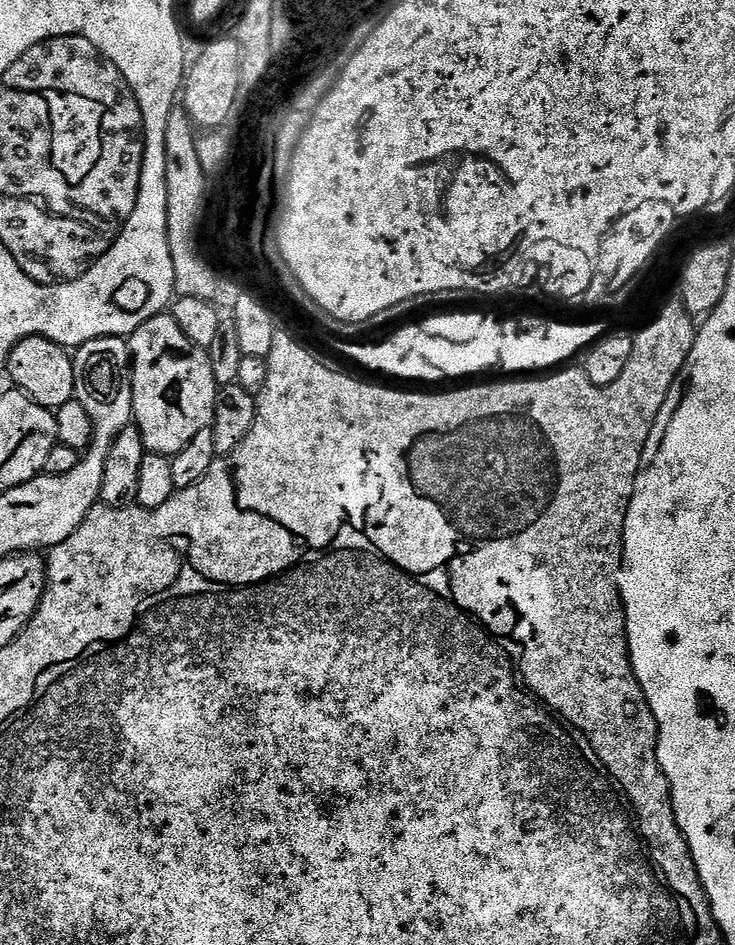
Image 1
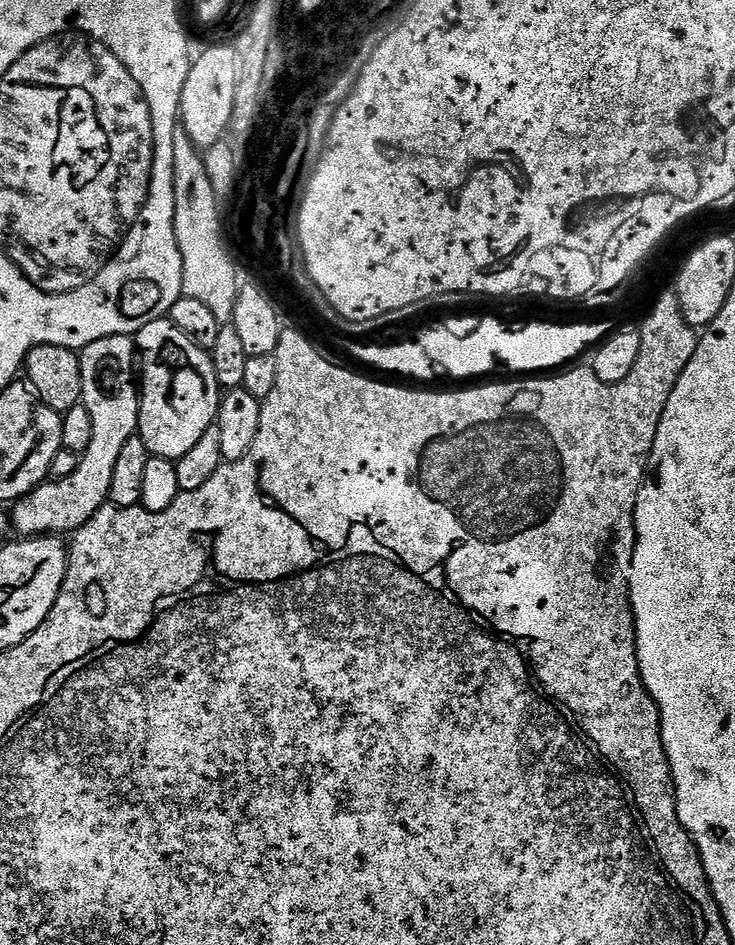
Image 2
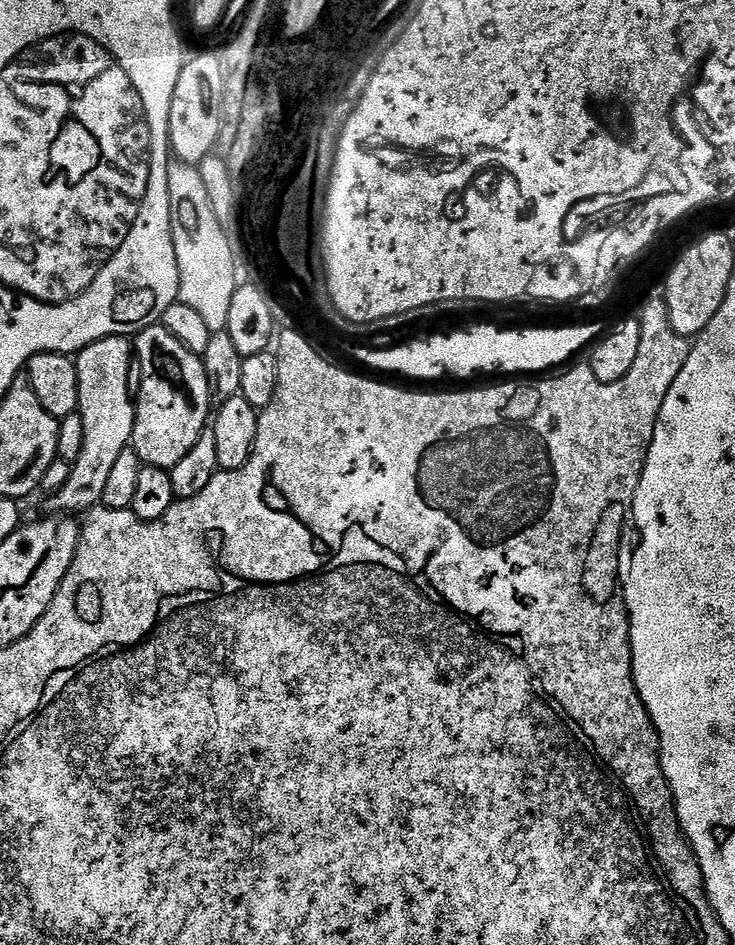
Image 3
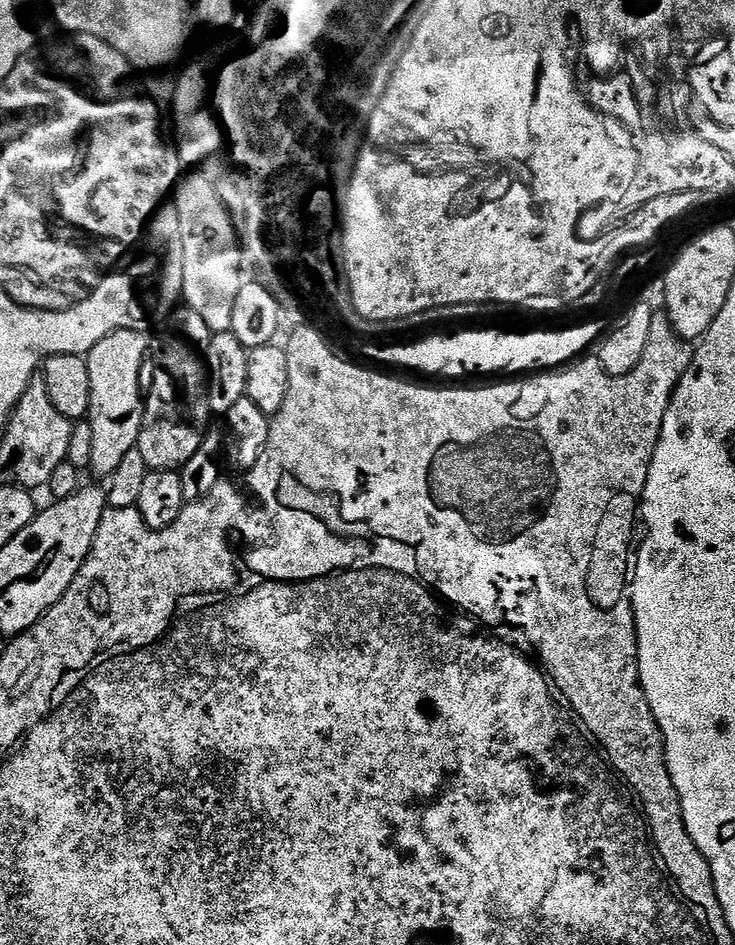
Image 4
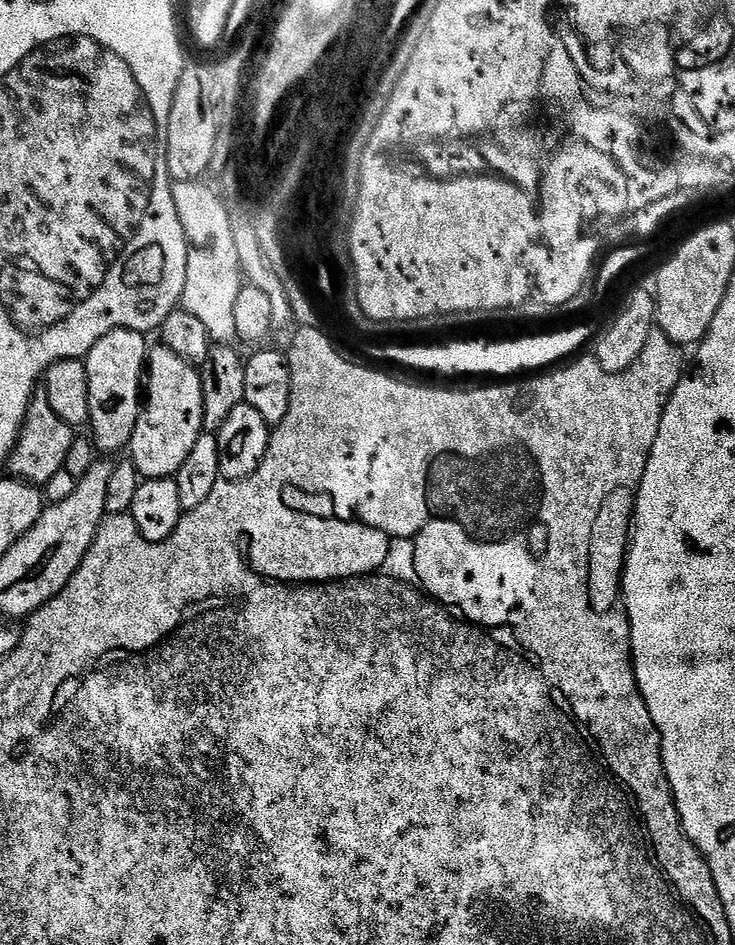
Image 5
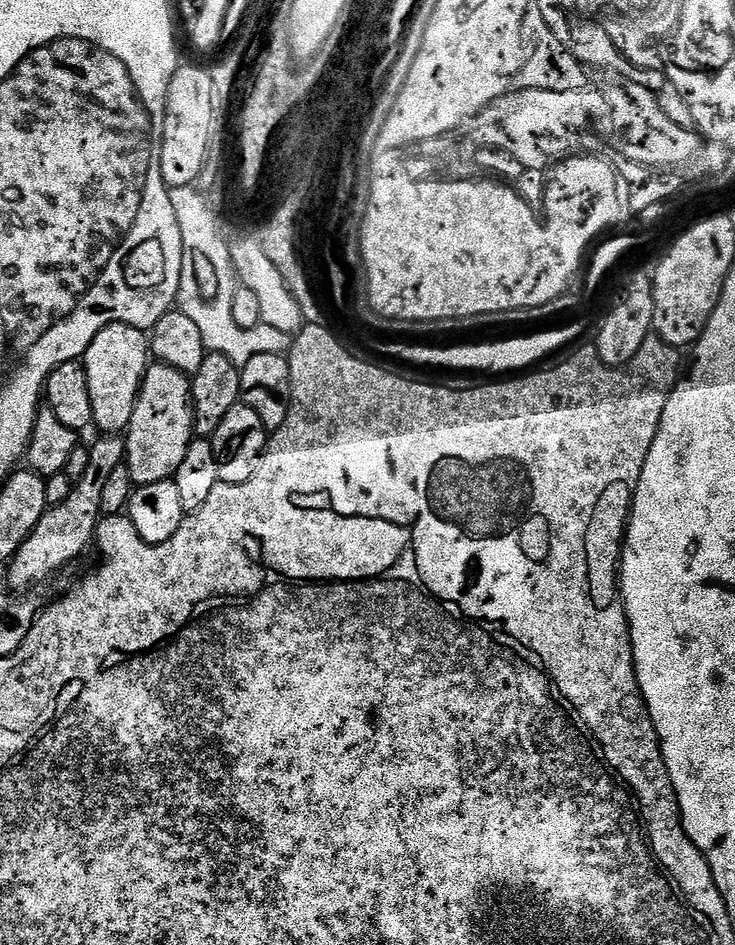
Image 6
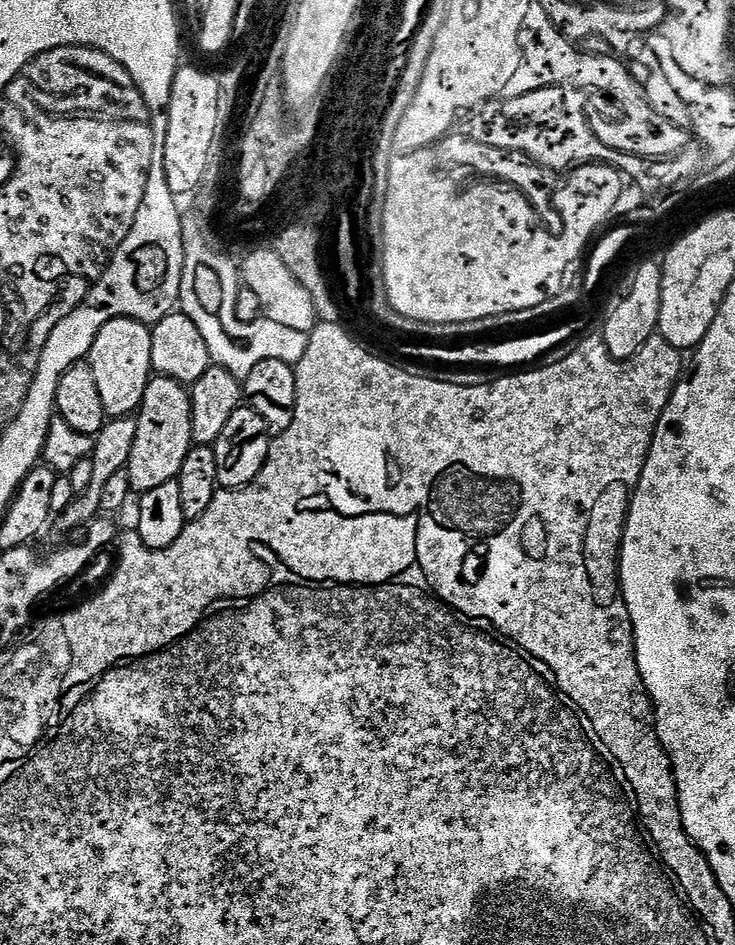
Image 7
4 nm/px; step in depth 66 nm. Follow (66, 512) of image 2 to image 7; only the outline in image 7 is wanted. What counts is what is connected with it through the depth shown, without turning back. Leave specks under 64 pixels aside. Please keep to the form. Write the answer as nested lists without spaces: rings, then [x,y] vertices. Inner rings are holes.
[[[114,318],[98,330],[86,363],[94,370],[94,382],[98,382],[98,394],[102,394],[105,417],[132,416],[146,394],[146,386],[153,375],[150,346],[152,329],[140,320]]]

